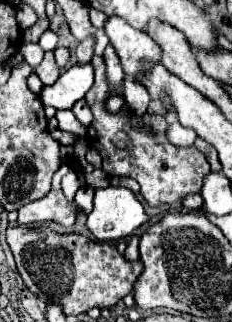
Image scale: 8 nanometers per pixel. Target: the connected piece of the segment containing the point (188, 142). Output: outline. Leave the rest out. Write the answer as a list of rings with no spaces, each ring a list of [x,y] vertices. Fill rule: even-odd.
[[[173,120],[169,124],[169,130],[167,130],[167,136],[171,140],[171,144],[177,144],[179,148],[187,148],[187,146],[193,146],[197,134],[191,130],[191,128],[185,128],[185,126],[179,126],[177,120]]]

